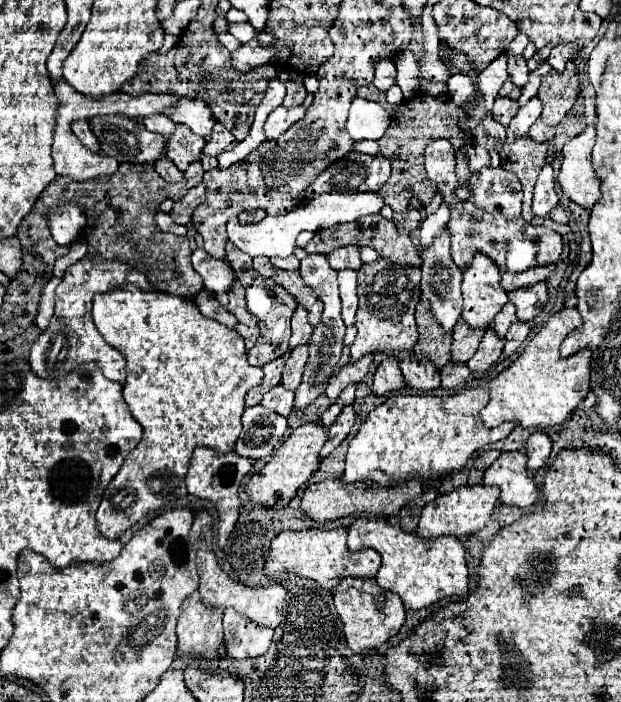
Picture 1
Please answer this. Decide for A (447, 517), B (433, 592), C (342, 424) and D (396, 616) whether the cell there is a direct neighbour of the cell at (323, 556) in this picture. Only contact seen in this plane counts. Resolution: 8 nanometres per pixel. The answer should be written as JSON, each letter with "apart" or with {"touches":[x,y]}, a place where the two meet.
{"A":"apart","B":{"touches":[362,549]},"C":"apart","D":{"touches":[352,576]}}

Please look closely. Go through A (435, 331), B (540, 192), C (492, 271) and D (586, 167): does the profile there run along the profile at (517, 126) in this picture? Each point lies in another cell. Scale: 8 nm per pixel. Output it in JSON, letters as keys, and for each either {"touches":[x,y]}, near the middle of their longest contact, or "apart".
{"A":"apart","B":"apart","C":"apart","D":"apart"}

